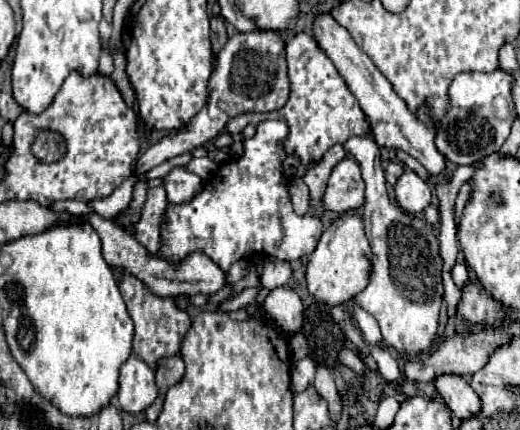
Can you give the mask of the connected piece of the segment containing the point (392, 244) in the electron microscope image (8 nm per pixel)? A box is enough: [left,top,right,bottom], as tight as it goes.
[343,139,443,353]

